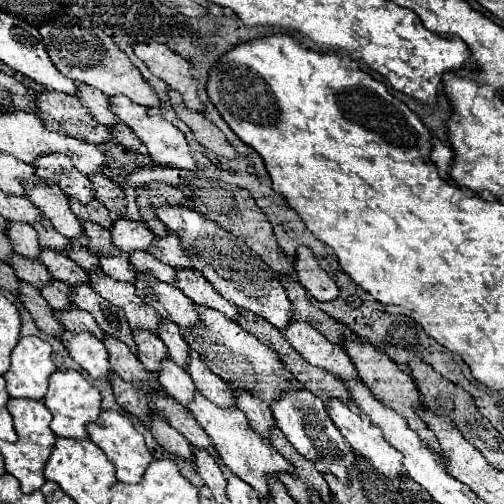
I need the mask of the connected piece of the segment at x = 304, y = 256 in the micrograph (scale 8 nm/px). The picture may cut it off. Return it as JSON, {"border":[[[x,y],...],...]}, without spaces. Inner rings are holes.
{"border":[[[297,247],[297,257],[295,257],[293,265],[295,265],[297,281],[317,301],[333,301],[339,295],[335,281],[323,269],[319,269],[319,263],[315,261],[309,247]]]}

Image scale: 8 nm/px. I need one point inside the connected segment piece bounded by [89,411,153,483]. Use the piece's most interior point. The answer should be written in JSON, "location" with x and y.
{"location":[126,449]}

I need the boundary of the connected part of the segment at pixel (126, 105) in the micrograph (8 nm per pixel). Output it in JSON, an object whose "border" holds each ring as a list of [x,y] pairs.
{"border":[[[113,95],[113,97],[107,97],[107,99],[109,99],[109,107],[117,115],[117,119],[123,125],[127,125],[141,139],[141,143],[145,143],[147,153],[155,163],[171,165],[171,167],[183,167],[183,169],[189,169],[189,171],[195,169],[195,159],[193,159],[191,149],[185,141],[185,135],[177,127],[173,127],[161,113],[153,113],[153,111],[149,111],[149,107],[137,105],[133,101],[129,101],[125,95]]]}

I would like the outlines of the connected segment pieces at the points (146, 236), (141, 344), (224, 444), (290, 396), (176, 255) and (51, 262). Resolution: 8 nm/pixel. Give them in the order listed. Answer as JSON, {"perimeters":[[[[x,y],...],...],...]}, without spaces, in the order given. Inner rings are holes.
{"perimeters":[[[[125,217],[115,219],[109,233],[113,243],[125,253],[133,253],[135,249],[145,251],[155,239],[155,235],[145,227],[143,221],[131,221]]],[[[133,331],[133,341],[137,345],[137,359],[147,371],[159,371],[161,359],[167,359],[167,349],[159,337],[151,331]]],[[[195,391],[195,397],[187,403],[187,409],[193,413],[193,417],[197,419],[197,423],[203,427],[203,431],[209,435],[213,447],[217,449],[223,465],[233,471],[237,477],[241,477],[245,483],[249,483],[257,495],[261,499],[265,499],[269,495],[269,487],[267,487],[267,475],[277,475],[277,471],[287,471],[293,473],[293,465],[289,461],[285,461],[285,457],[271,447],[263,437],[259,437],[251,427],[249,421],[245,417],[245,413],[237,407],[229,407],[229,409],[221,409],[215,403],[207,401],[199,391]]],[[[289,387],[289,389],[281,391],[281,395],[271,403],[271,411],[273,411],[275,425],[283,431],[283,435],[287,437],[287,441],[303,457],[307,457],[309,461],[313,461],[319,471],[329,471],[339,481],[349,483],[347,481],[347,469],[351,469],[353,463],[355,463],[353,449],[345,443],[345,439],[341,437],[341,433],[333,425],[331,417],[325,411],[325,405],[323,405],[323,401],[319,397],[315,397],[305,387],[297,387],[297,389]]],[[[173,231],[167,233],[165,237],[157,237],[157,243],[153,243],[153,249],[149,249],[149,253],[155,259],[159,259],[159,261],[163,261],[163,263],[167,263],[171,267],[177,267],[177,269],[191,267],[191,261],[183,253],[181,241],[179,241],[177,233],[173,233]]],[[[43,247],[43,251],[41,251],[41,263],[47,267],[47,271],[49,271],[55,279],[59,279],[59,281],[63,281],[63,283],[67,283],[67,285],[89,283],[89,281],[85,279],[85,277],[87,277],[85,269],[81,269],[77,263],[73,263],[67,255],[61,255],[59,251],[53,251],[53,249]]]]}

